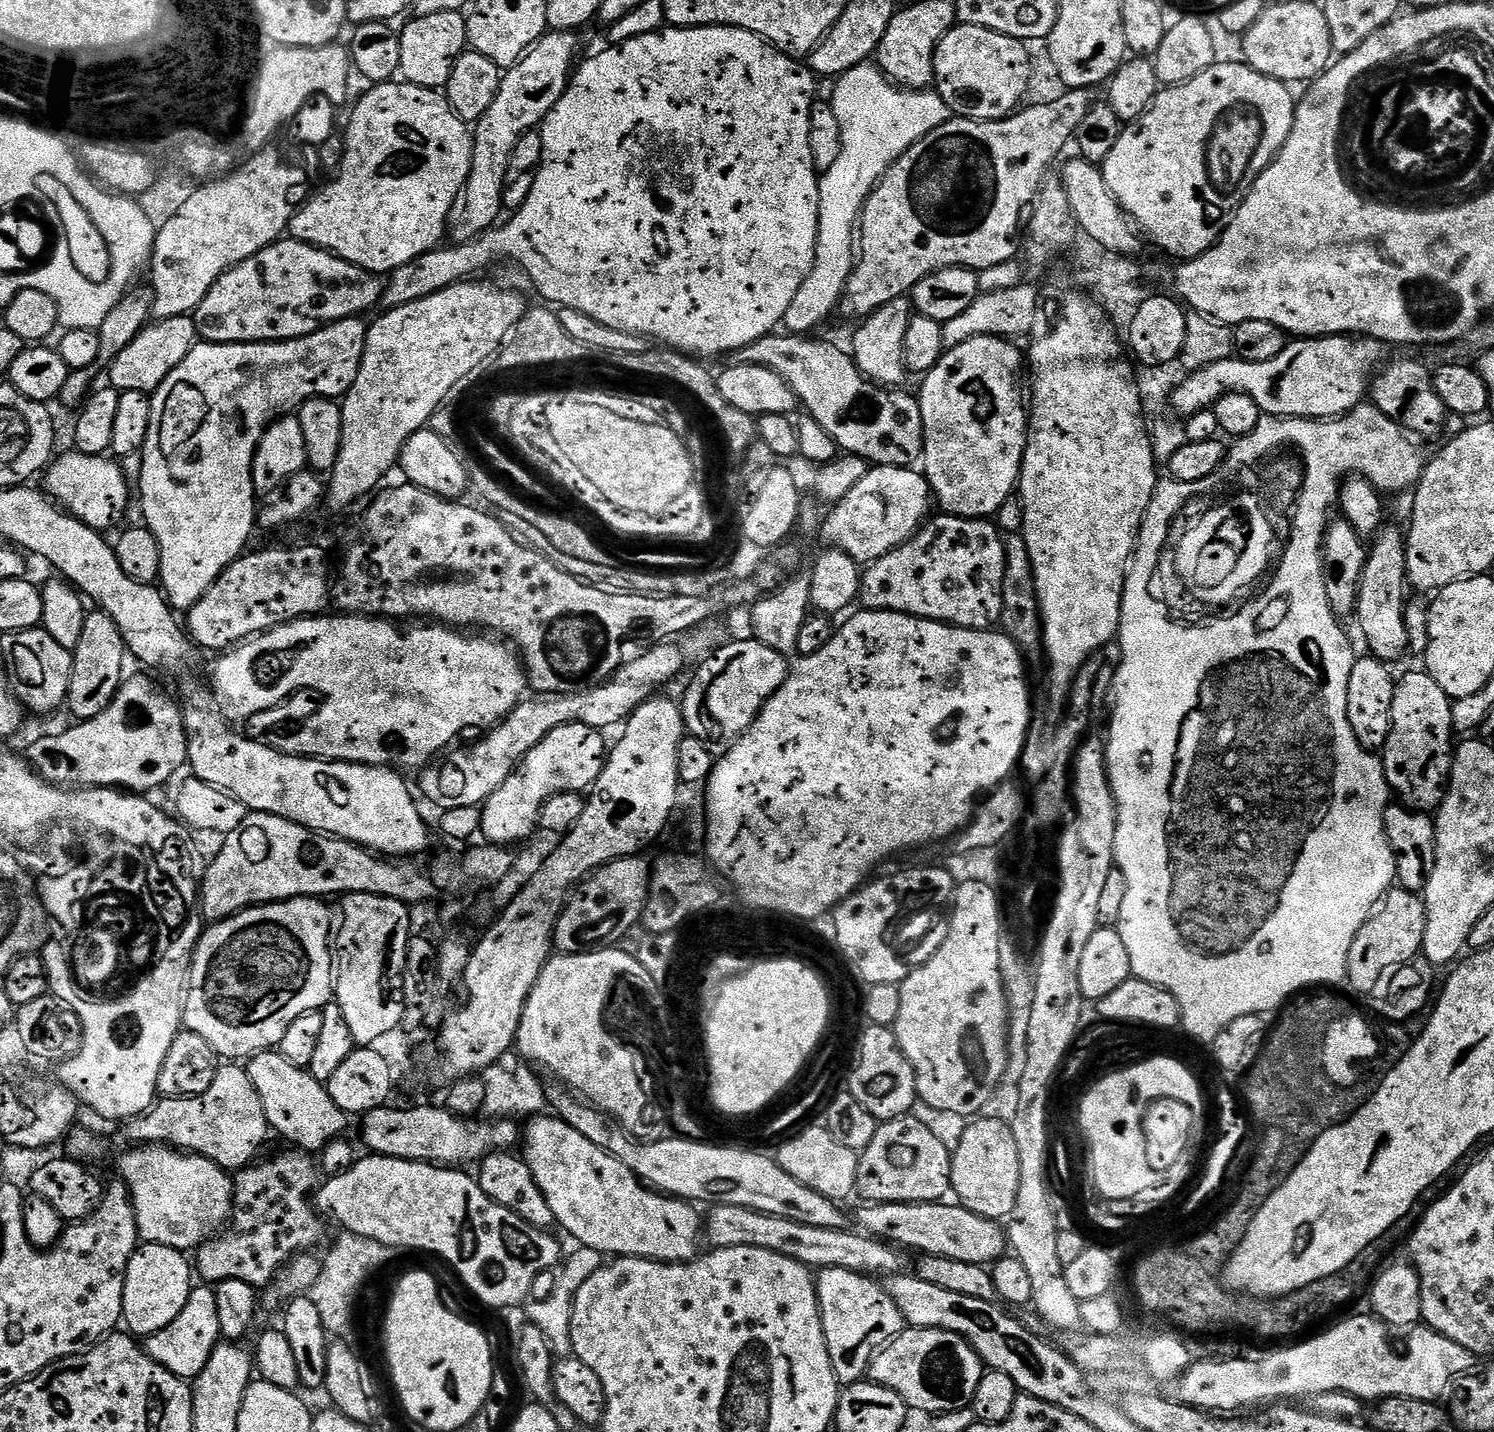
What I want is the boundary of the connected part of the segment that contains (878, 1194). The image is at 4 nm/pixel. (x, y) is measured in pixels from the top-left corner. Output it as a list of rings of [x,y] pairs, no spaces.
[[[915,1116],[883,1121],[856,1165],[856,1192],[865,1203],[939,1203],[951,1193],[951,1147]]]

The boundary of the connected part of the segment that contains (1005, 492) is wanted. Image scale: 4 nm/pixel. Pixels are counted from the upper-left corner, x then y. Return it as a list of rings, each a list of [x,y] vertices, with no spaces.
[[[982,336],[970,338],[961,345],[947,349],[940,361],[923,377],[924,385],[918,391],[920,409],[922,410],[922,426],[924,427],[924,455],[922,457],[922,474],[928,480],[931,495],[940,503],[939,511],[949,516],[961,516],[967,520],[983,520],[997,515],[1007,500],[1013,499],[1020,483],[1020,467],[1024,461],[1024,448],[1028,444],[1026,427],[1026,392],[1020,389],[1020,367],[1025,367],[1026,360],[1015,348],[1013,341],[998,336]]]

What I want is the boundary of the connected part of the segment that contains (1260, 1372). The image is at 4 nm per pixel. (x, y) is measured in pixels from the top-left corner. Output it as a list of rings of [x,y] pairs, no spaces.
[[[1365,1314],[1365,1316],[1352,1316],[1349,1318],[1349,1320],[1344,1320],[1341,1322],[1341,1324],[1336,1324],[1333,1326],[1333,1328],[1326,1329],[1325,1332],[1321,1334],[1321,1336],[1312,1336],[1309,1338],[1309,1340],[1301,1339],[1299,1342],[1296,1342],[1296,1343],[1301,1342],[1301,1344],[1296,1344],[1293,1346],[1293,1348],[1284,1348],[1288,1346],[1277,1347],[1277,1348],[1280,1348],[1277,1350],[1277,1352],[1272,1352],[1269,1354],[1269,1356],[1262,1357],[1261,1360],[1200,1360],[1198,1361],[1197,1359],[1195,1362],[1192,1362],[1189,1365],[1188,1369],[1186,1369],[1185,1372],[1180,1377],[1178,1377],[1174,1381],[1174,1383],[1171,1385],[1170,1389],[1172,1389],[1172,1392],[1170,1391],[1170,1396],[1171,1396],[1171,1399],[1176,1400],[1180,1404],[1185,1404],[1186,1406],[1190,1406],[1191,1408],[1199,1408],[1201,1412],[1207,1412],[1209,1414],[1216,1414],[1216,1413],[1236,1414],[1236,1413],[1239,1413],[1239,1412],[1236,1412],[1239,1410],[1239,1408],[1248,1408],[1251,1406],[1251,1404],[1264,1404],[1265,1403],[1264,1405],[1267,1405],[1269,1402],[1296,1402],[1296,1401],[1299,1401],[1299,1400],[1296,1400],[1299,1398],[1299,1396],[1308,1396],[1307,1398],[1315,1398],[1315,1397],[1321,1396],[1322,1394],[1326,1394],[1327,1392],[1345,1392],[1346,1394],[1350,1394],[1351,1396],[1357,1396],[1361,1402],[1368,1402],[1368,1400],[1369,1402],[1375,1402],[1377,1400],[1384,1400],[1385,1398],[1387,1398],[1387,1396],[1401,1396],[1402,1398],[1418,1398],[1419,1400],[1439,1401],[1441,1399],[1440,1395],[1442,1395],[1444,1391],[1446,1391],[1445,1393],[1447,1393],[1449,1389],[1453,1387],[1454,1382],[1459,1381],[1461,1376],[1467,1376],[1469,1375],[1469,1373],[1473,1371],[1472,1363],[1474,1363],[1474,1357],[1472,1355],[1472,1352],[1470,1350],[1466,1350],[1462,1346],[1458,1346],[1458,1342],[1450,1342],[1450,1338],[1446,1338],[1442,1334],[1438,1334],[1437,1332],[1435,1332],[1434,1329],[1430,1327],[1417,1326],[1411,1329],[1411,1331],[1407,1333],[1408,1349],[1406,1349],[1405,1352],[1396,1352],[1396,1348],[1394,1345],[1392,1345],[1392,1340],[1390,1337],[1388,1337],[1388,1335],[1390,1335],[1390,1329],[1387,1324],[1384,1324],[1382,1321],[1376,1319],[1376,1317],[1371,1314]]]

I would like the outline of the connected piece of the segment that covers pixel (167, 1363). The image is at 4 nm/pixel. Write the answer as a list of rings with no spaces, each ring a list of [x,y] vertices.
[[[196,1286],[193,1287],[186,1306],[182,1306],[182,1314],[178,1314],[178,1318],[174,1318],[170,1326],[147,1337],[146,1351],[151,1360],[158,1362],[181,1380],[192,1382],[198,1374],[202,1374],[206,1362],[210,1362],[210,1354],[214,1354],[216,1345],[221,1340],[216,1293],[211,1287]]]

